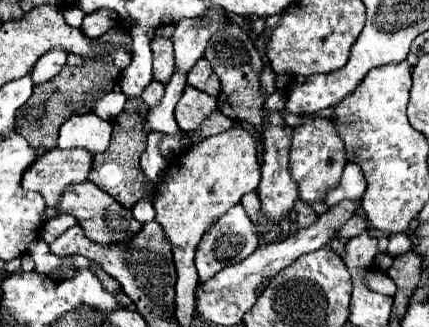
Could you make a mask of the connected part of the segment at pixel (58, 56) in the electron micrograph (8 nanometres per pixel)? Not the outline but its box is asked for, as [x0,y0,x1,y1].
[30,49,68,85]

